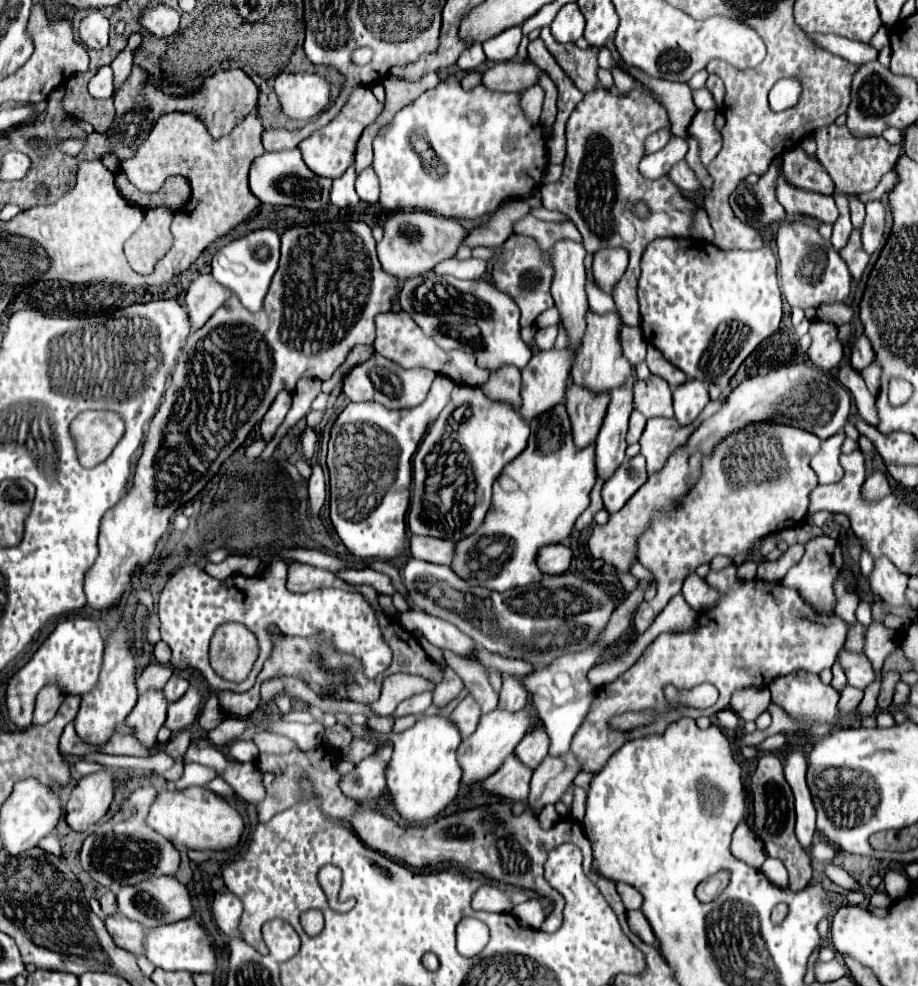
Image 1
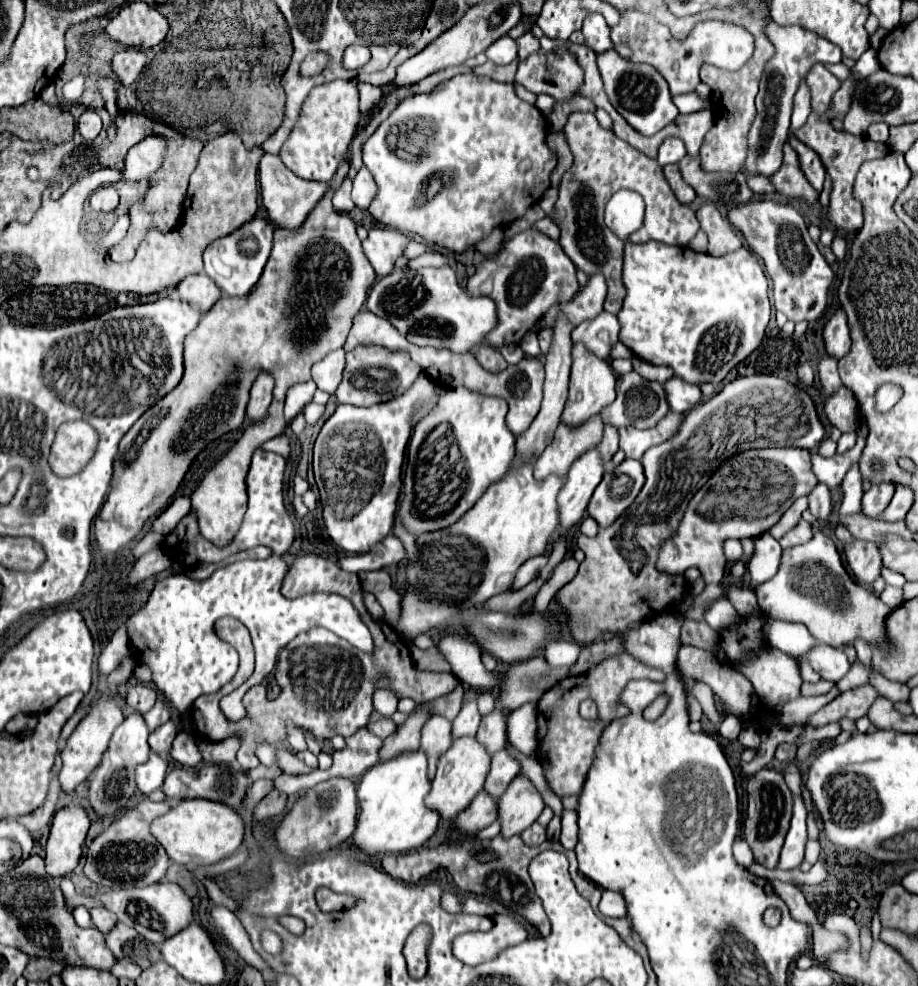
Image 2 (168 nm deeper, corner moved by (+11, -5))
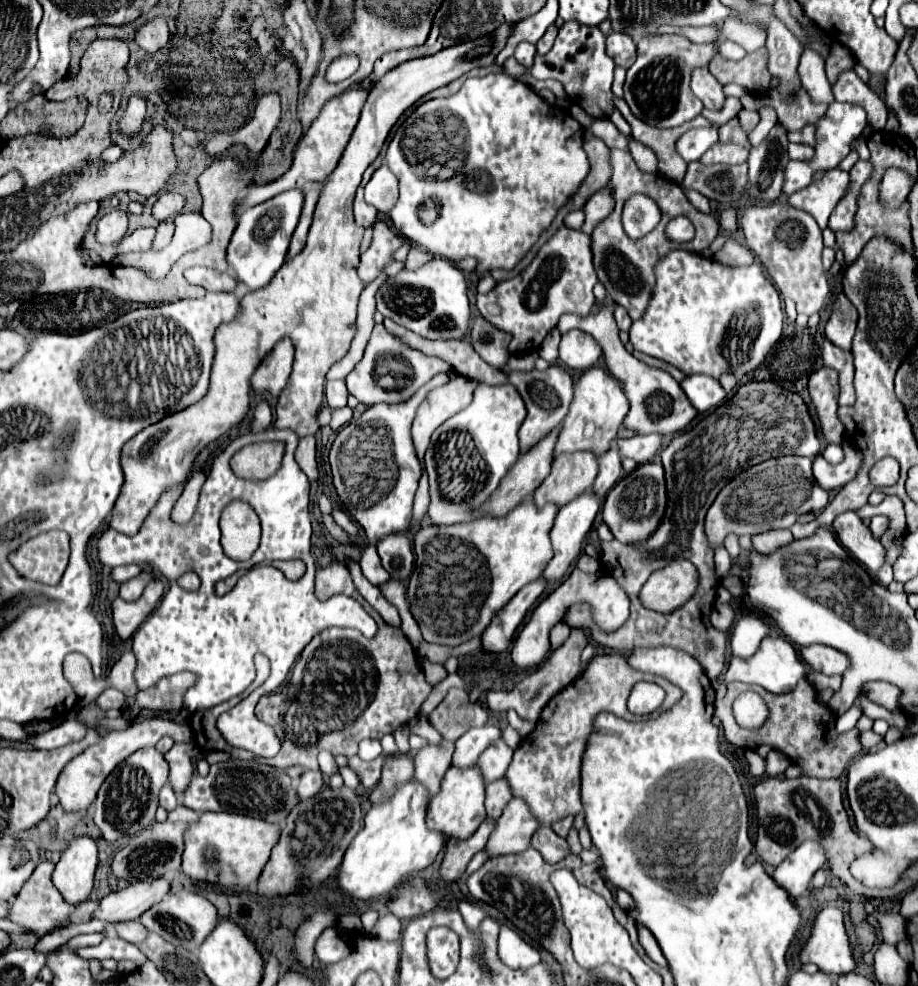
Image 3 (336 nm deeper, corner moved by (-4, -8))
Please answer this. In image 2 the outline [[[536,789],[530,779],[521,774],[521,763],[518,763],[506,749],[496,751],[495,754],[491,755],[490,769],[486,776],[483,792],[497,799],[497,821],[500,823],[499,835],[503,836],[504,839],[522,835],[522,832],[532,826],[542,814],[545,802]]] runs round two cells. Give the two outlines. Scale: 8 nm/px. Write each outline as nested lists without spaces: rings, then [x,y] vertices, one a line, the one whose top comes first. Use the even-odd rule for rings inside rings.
[[[506,749],[496,751],[491,755],[490,769],[486,776],[483,792],[492,795],[494,799],[501,798],[506,787],[521,773],[521,763],[508,753]]]
[[[519,774],[497,799],[499,835],[504,839],[522,835],[542,814],[545,802],[536,786],[524,774]]]

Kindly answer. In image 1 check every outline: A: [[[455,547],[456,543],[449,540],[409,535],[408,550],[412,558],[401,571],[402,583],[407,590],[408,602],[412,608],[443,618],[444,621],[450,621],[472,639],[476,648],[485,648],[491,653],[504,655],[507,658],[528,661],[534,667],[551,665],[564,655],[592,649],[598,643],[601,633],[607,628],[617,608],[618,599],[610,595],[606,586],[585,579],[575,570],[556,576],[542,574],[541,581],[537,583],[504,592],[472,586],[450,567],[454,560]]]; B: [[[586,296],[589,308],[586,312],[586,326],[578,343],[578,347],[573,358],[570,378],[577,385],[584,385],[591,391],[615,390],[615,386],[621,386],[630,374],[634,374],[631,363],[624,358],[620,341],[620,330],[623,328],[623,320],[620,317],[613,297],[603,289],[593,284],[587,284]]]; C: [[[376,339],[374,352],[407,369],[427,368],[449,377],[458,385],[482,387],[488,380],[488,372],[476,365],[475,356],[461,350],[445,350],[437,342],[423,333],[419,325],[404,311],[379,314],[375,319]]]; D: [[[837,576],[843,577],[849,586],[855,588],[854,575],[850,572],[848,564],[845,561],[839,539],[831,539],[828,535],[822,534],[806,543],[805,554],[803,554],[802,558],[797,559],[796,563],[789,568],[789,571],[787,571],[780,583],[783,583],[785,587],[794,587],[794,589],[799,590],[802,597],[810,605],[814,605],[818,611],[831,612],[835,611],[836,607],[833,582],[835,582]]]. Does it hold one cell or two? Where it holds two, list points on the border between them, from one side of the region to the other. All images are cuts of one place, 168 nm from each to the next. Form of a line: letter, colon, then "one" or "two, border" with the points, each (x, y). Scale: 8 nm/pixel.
A: two, border (412, 558), (431, 562), (449, 566)
B: two, border (616, 309), (601, 313), (588, 310)
C: one
D: one

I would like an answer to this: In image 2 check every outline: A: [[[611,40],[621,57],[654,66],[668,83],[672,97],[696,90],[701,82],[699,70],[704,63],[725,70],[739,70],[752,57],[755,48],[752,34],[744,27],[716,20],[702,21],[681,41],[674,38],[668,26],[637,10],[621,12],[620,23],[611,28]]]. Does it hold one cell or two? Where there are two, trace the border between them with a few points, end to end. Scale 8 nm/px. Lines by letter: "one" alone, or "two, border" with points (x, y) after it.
A: one

